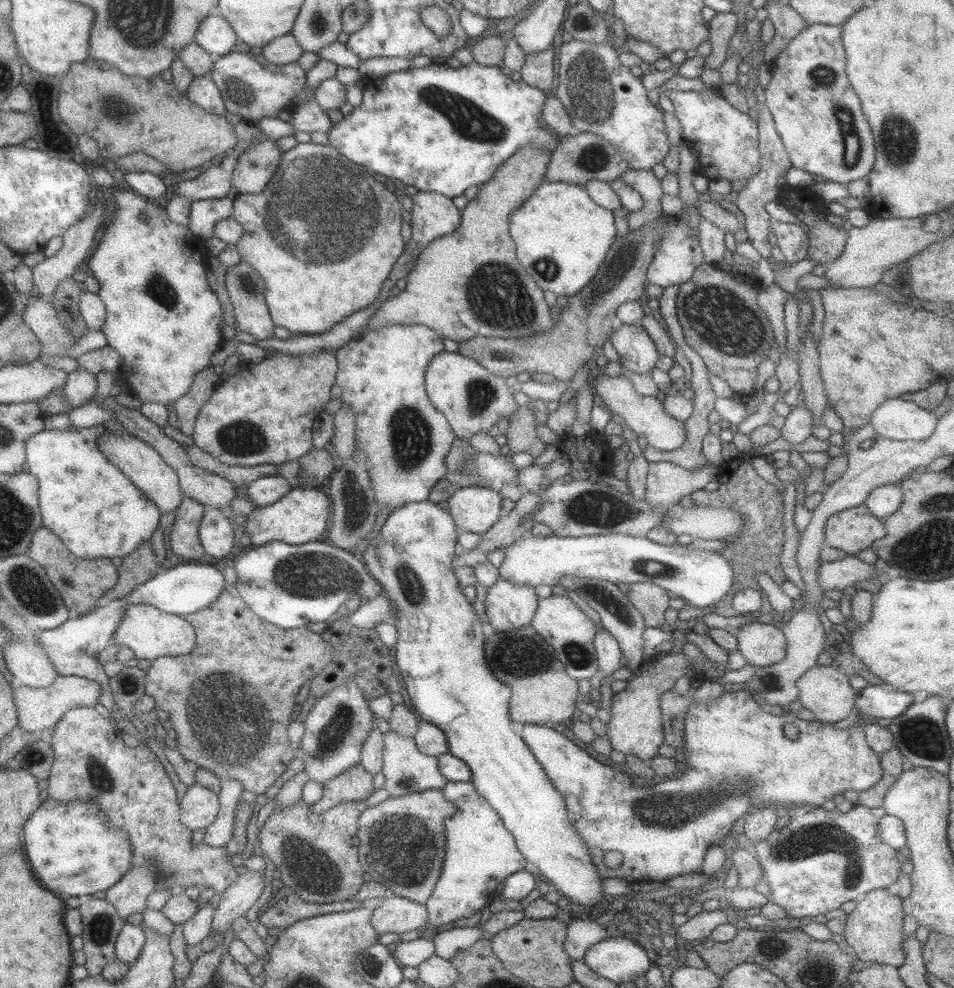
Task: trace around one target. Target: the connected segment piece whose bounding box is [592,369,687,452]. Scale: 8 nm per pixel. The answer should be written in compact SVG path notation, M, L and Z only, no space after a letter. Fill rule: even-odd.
M601 369L592 390L598 403L608 406L613 414L618 414L625 420L625 426L629 430L639 437L644 437L656 450L674 451L686 442L686 424L666 413L666 409L662 407L662 402L658 398L638 394L632 382L622 374L611 377Z

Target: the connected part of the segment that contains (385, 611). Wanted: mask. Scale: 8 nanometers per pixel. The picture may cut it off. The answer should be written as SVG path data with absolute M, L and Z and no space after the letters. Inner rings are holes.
M381 589L380 595L365 601L363 605L348 618L337 618L335 625L338 629L349 626L370 630L376 625L389 623L394 625L397 622L397 609L393 601L387 598L386 590Z

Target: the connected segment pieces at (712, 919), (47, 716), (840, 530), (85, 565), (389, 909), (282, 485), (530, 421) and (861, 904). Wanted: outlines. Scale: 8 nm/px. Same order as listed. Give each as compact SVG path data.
M721 909L704 910L696 916L689 917L688 921L682 925L675 926L677 935L686 941L702 941L708 938L712 931L722 923L728 922L726 913Z
M60 676L50 686L40 689L20 686L13 692L18 715L18 727L28 732L54 728L55 724L72 708L94 707L101 700L102 688L99 682L81 676Z
M865 503L832 514L824 528L826 544L855 555L886 536L885 523L876 518Z
M38 528L34 531L29 547L30 559L39 563L47 572L47 576L53 586L60 592L66 607L71 611L78 611L87 615L97 606L99 598L117 584L119 572L112 563L112 559L101 557L100 559L80 559L68 552L66 546L58 540L58 536L50 534L48 528Z
M394 895L385 896L382 905L373 910L372 926L378 934L393 932L401 935L418 930L428 922L427 905Z
M268 475L250 482L247 494L252 499L254 506L265 507L278 502L285 494L290 492L292 486L282 475Z
M519 406L518 412L512 414L507 428L507 444L511 454L528 452L534 458L546 450L546 443L536 434L538 421L532 407Z
M887 888L870 891L858 900L856 908L847 916L848 922L843 936L848 943L848 949L855 952L867 965L880 963L895 971L906 960L902 947L902 926L906 912L907 901L899 895L892 895Z

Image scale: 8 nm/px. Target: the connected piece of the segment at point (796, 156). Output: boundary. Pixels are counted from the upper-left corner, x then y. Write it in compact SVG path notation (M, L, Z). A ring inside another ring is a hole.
M811 24L802 30L798 36L794 37L786 46L782 49L782 52L778 54L778 58L774 60L771 65L772 79L768 89L765 91L765 102L767 108L770 110L773 117L775 127L777 128L778 135L782 140L783 146L789 155L792 167L801 168L806 172L814 175L817 179L823 181L839 182L840 184L848 185L853 180L864 179L870 174L872 167L875 163L876 150L874 146L874 136L864 114L862 114L862 108L860 108L860 98L857 96L857 92L853 90L849 79L847 78L846 69L846 49L842 45L842 27L829 24Z

